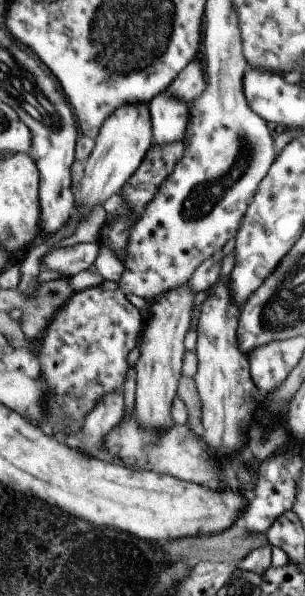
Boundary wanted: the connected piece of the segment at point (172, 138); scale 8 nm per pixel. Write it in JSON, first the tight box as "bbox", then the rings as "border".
{"bbox":[149,91,190,145],"border":[[[163,91],[149,103],[154,124],[154,142],[164,145],[183,139],[190,121],[187,101]]]}

